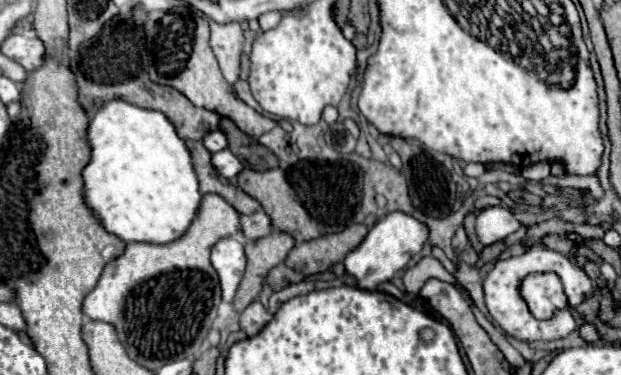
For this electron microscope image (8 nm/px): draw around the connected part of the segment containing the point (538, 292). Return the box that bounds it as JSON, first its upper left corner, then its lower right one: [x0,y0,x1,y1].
[520,273,576,319]

